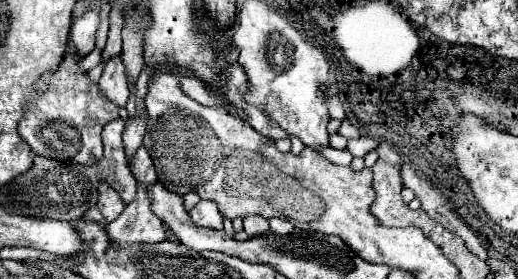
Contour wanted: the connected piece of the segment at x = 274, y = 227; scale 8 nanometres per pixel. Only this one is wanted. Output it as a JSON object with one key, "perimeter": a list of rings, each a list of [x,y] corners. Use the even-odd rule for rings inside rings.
{"perimeter":[[[274,217],[268,220],[270,229],[276,235],[288,235],[292,233],[294,226],[287,220],[281,217]]]}

